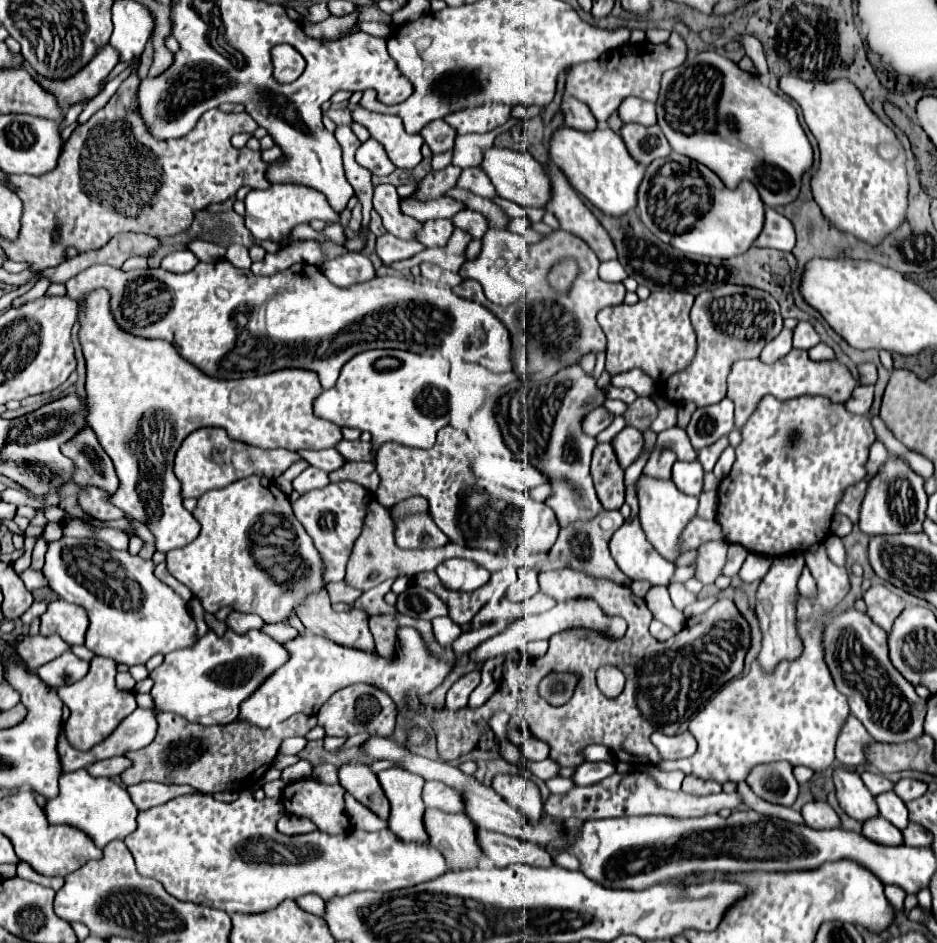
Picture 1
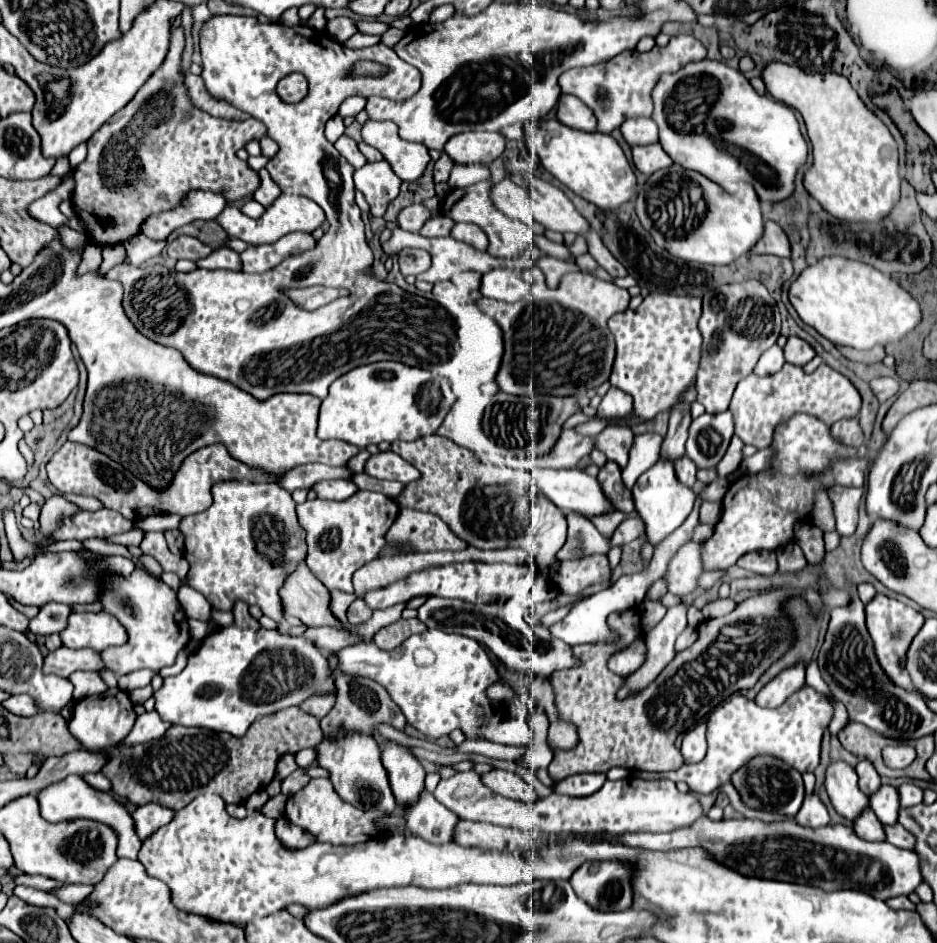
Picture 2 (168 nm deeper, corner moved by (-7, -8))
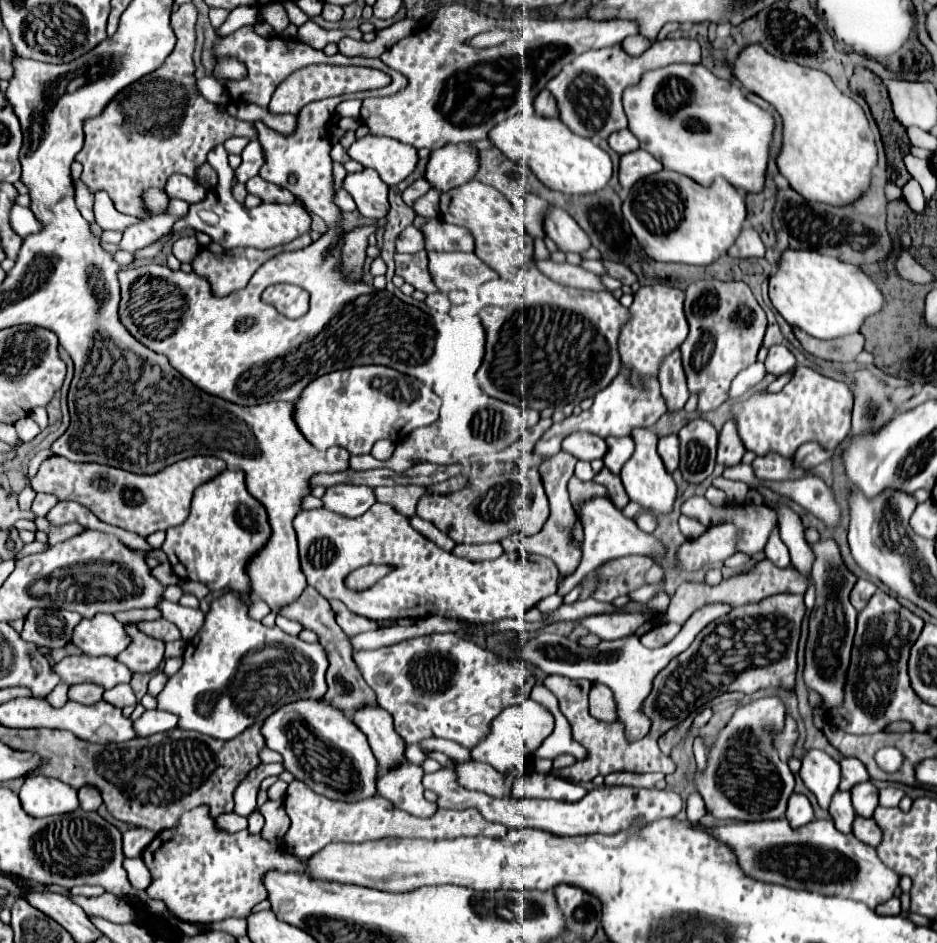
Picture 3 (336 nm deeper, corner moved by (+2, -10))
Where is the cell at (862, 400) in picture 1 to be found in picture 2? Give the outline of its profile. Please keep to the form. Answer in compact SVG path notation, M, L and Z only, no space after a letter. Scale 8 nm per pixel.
M849 417L849 419L837 421L837 423L831 427L831 433L833 433L835 437L839 437L843 443L853 445L853 447L863 445L863 441L865 441L865 435L863 435L863 429L861 429L857 417Z

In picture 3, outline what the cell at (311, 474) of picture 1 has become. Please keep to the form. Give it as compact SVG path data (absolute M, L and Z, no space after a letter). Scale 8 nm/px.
M334 485L326 491L322 501L324 507L334 513L358 517L364 515L364 511L372 507L372 503L376 503L376 495L374 489L366 485Z

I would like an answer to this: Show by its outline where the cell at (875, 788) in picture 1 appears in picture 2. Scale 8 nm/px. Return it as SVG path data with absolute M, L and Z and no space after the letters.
M861 761L857 767L855 767L857 775L859 775L859 787L861 791L871 797L875 791L879 791L881 787L881 777L879 773L875 771L875 767L869 763L869 761Z

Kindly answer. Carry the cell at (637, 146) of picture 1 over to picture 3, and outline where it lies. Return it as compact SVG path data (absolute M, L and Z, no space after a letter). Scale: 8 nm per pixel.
M638 149L632 153L626 153L620 157L620 169L618 169L618 181L622 189L630 189L638 179L662 171L662 163L654 159L650 153Z

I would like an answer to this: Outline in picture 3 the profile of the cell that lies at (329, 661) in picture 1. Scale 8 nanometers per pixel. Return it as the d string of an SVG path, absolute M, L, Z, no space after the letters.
M432 633L426 637L406 639L390 647L356 651L354 661L358 663L366 683L374 689L378 705L392 715L394 729L406 743L420 743L428 737L442 737L472 749L486 735L490 721L500 715L502 709L528 699L536 683L534 675L528 671L522 659L504 661L492 651L478 647L474 641L456 633Z

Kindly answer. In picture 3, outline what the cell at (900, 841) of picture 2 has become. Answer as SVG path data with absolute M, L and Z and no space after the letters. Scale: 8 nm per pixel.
M856 815L854 819L854 831L852 831L860 841L870 843L872 847L876 847L882 839L882 831L878 829L874 819L862 819L860 815Z

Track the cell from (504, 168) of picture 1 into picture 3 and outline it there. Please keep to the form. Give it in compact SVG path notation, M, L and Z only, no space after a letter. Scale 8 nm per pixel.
M552 207L544 219L546 235L564 253L584 253L590 247L588 235L578 227L578 223L558 207Z

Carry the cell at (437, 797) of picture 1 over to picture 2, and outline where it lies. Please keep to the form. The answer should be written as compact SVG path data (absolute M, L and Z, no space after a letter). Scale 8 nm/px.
M475 771L457 773L449 779L441 779L433 797L453 811L459 819L467 821L485 821L503 827L517 827L529 831L533 841L543 843L543 833L597 833L597 835L621 835L635 831L649 833L667 833L679 827L693 825L699 817L705 815L695 793L679 793L673 781L643 781L633 777L621 781L607 781L597 793L589 797L569 797L551 793L549 797L537 799L535 805L527 807L525 803L501 797L491 793Z

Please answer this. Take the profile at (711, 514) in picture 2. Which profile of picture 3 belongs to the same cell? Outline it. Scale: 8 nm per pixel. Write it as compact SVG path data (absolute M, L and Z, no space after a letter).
M680 517L680 531L686 539L696 539L698 535L702 535L706 531L706 527L702 523L698 523L696 519L690 517Z

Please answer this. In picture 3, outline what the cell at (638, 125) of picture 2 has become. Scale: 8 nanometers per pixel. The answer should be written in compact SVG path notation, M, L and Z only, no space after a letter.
M622 129L622 131L616 131L608 137L608 145L618 155L624 155L624 153L638 149L638 139L630 133L630 129Z

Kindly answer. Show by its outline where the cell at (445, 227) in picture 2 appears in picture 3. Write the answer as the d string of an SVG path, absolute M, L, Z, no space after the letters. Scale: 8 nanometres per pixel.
M414 225L406 227L396 239L396 253L418 253L424 249L424 237Z

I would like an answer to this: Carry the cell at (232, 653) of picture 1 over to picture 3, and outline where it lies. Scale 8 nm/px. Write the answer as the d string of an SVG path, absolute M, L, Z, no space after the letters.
M228 591L212 601L206 613L200 635L190 641L194 653L184 653L184 663L176 675L172 675L158 695L158 709L180 717L180 729L192 729L214 739L234 739L244 729L270 717L278 707L298 699L322 699L326 693L324 673L328 669L328 653L320 643L304 643L300 637L286 635L278 627L264 627L248 615L248 605L242 595Z

